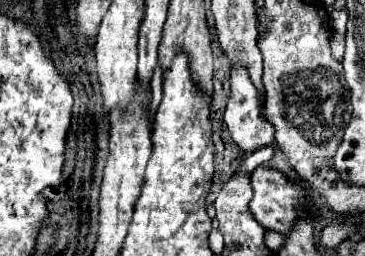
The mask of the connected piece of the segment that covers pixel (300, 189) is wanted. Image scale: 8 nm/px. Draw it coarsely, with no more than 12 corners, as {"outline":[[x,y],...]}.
{"outline":[[270,167],[254,169],[250,211],[288,235],[308,199],[304,185]]}

